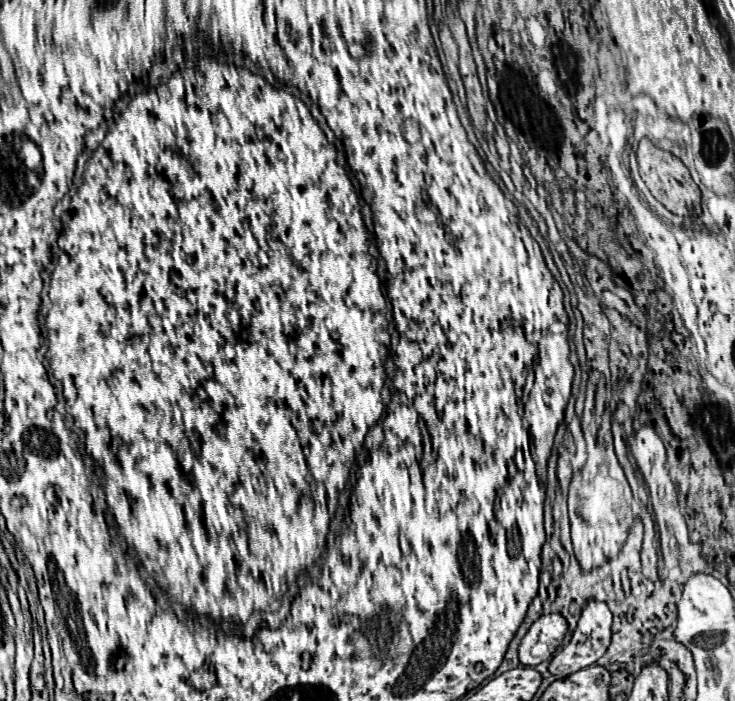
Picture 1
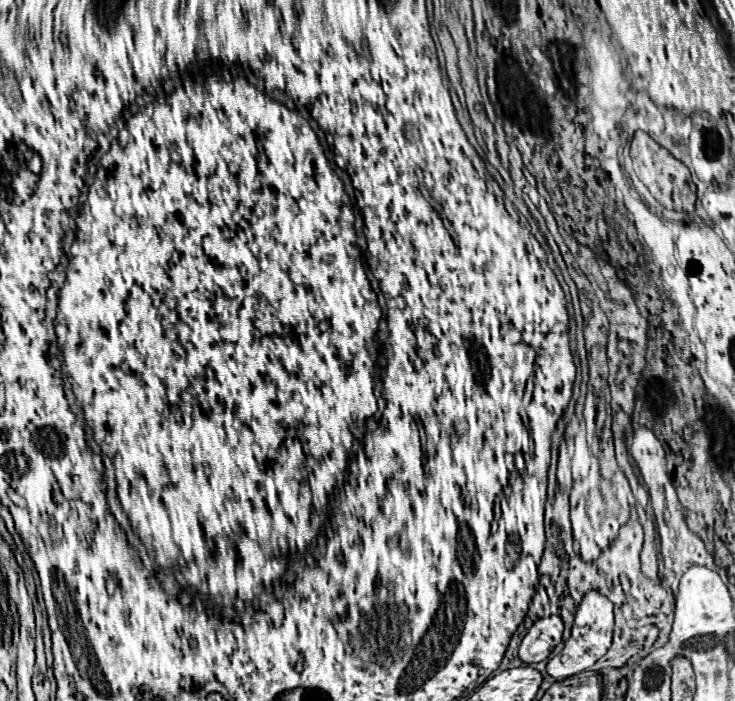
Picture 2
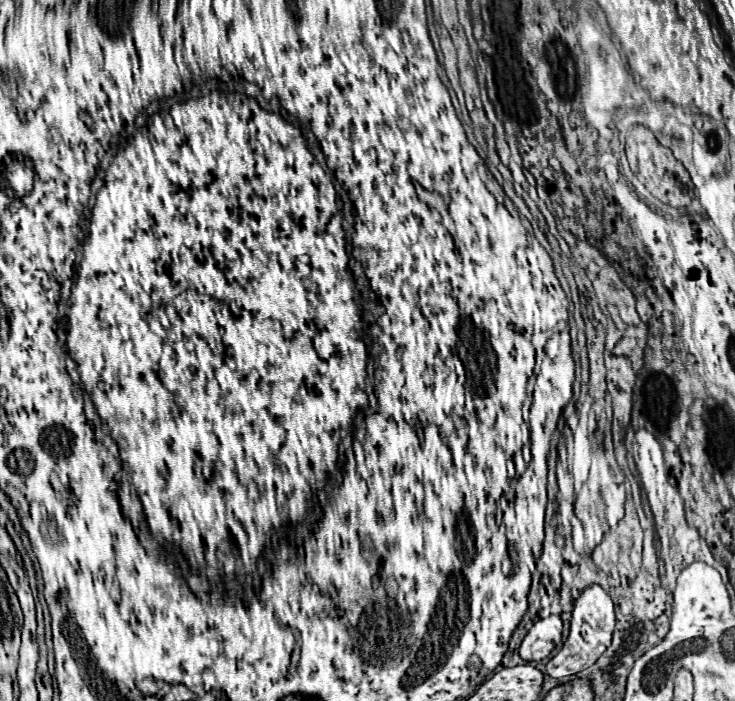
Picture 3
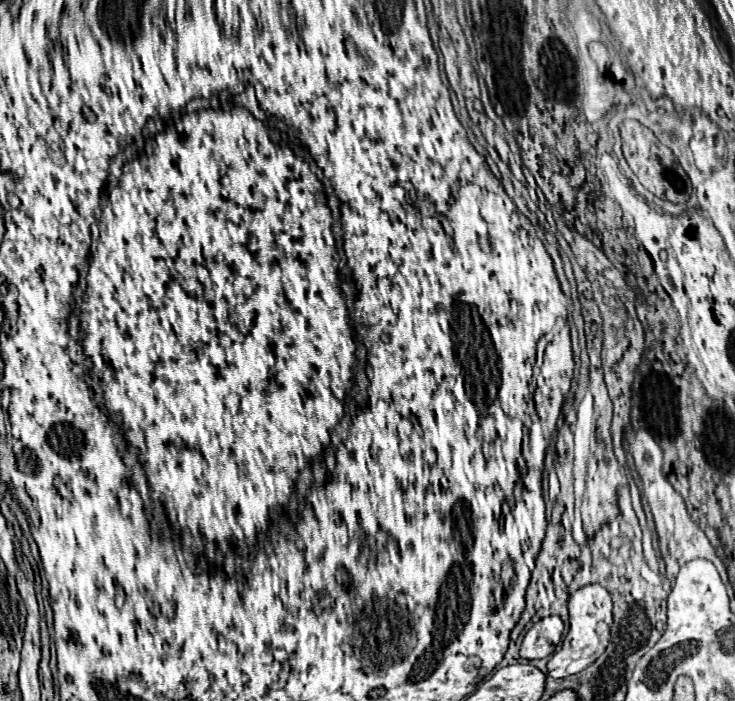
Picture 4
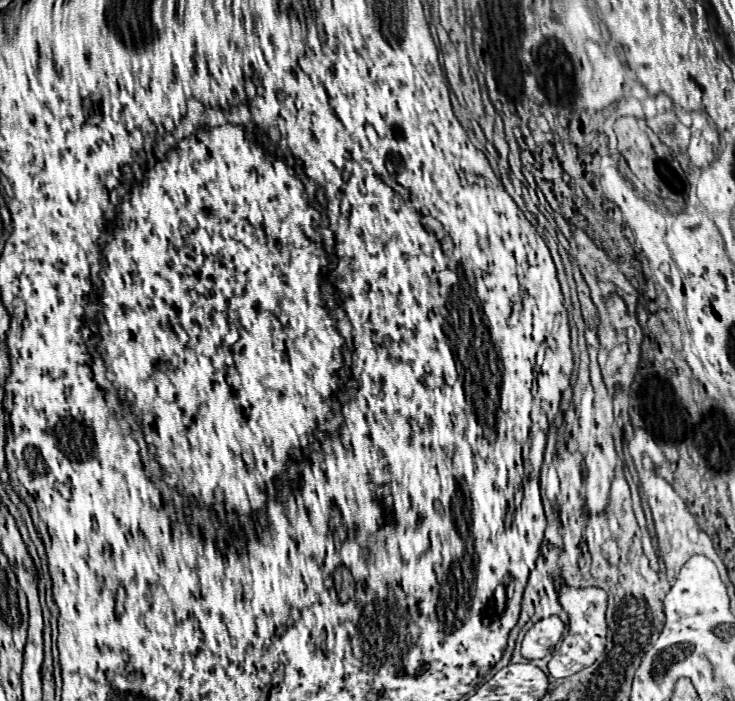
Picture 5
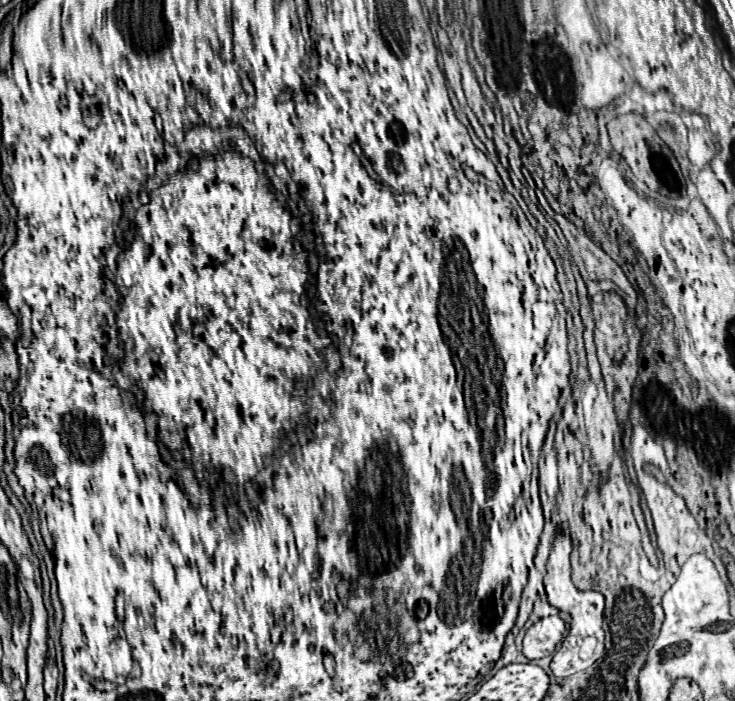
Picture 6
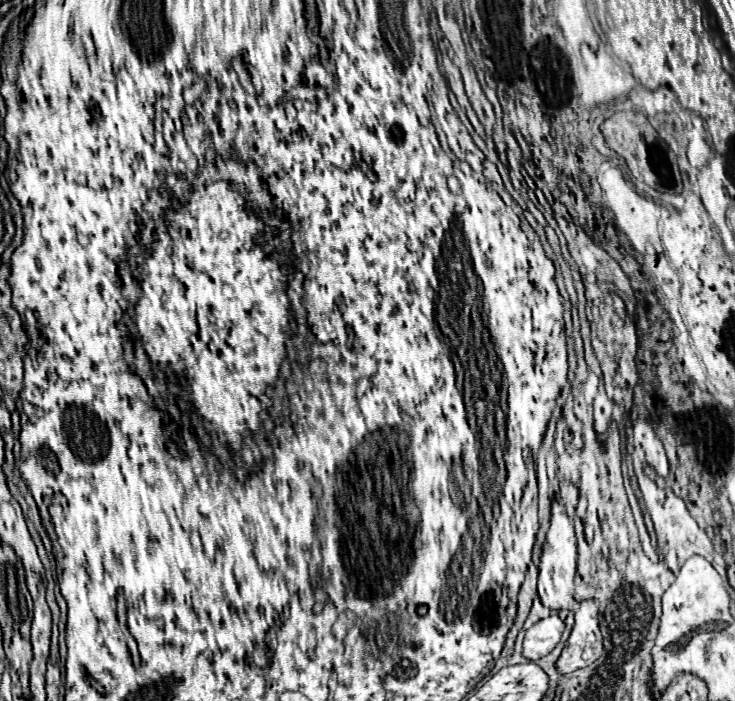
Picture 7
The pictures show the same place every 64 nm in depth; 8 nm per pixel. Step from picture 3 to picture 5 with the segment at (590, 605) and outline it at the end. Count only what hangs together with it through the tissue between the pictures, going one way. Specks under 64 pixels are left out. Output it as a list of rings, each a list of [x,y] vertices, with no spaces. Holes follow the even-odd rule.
[[[589,587],[589,590],[579,588],[562,588],[560,590],[560,604],[566,610],[569,618],[568,635],[562,640],[560,652],[554,652],[552,660],[548,662],[550,676],[554,678],[566,678],[582,668],[588,668],[596,662],[598,656],[604,654],[606,646],[606,606],[608,606],[608,594],[597,587]]]

